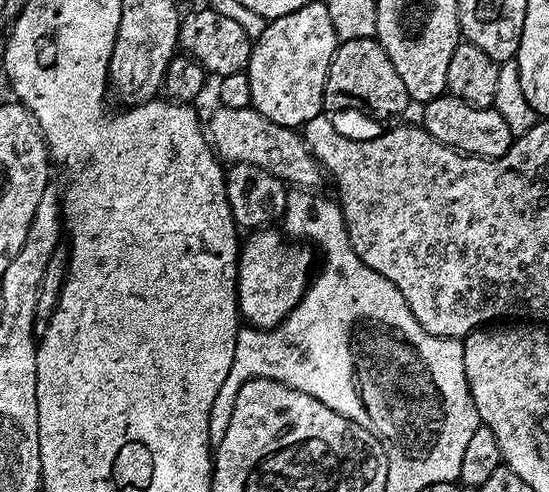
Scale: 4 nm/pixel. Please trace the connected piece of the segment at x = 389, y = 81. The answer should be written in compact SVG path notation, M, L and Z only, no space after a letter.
M375 37L340 41L330 63L324 88L324 109L357 109L360 113L369 113L372 117L396 117L410 106L406 83L394 71L390 55L381 47Z

